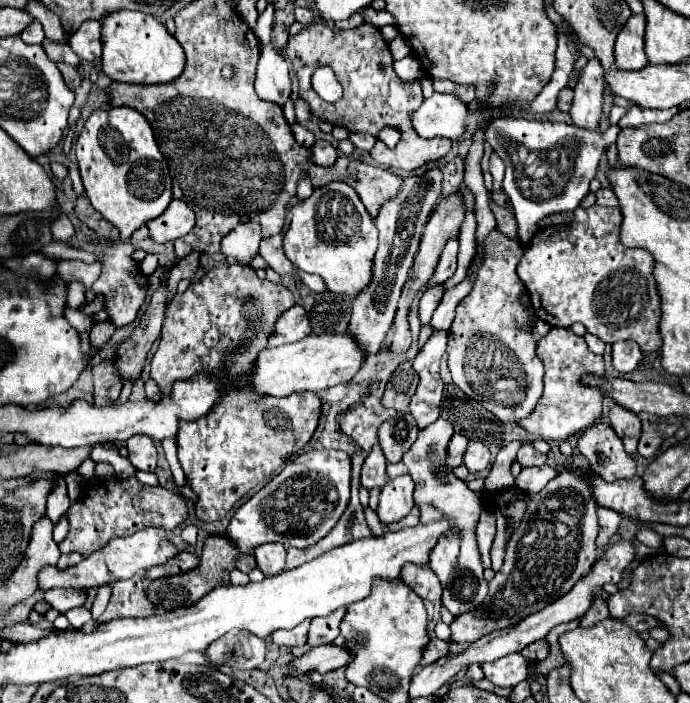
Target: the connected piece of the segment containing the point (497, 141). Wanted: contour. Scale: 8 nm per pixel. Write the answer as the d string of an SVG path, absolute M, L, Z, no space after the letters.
M493 118L485 140L503 158L507 174L503 180L503 192L513 204L515 218L519 222L519 236L529 242L535 234L535 226L541 218L575 210L589 194L589 184L597 174L601 154L615 142L619 126L611 126L603 134L569 126L525 118Z

